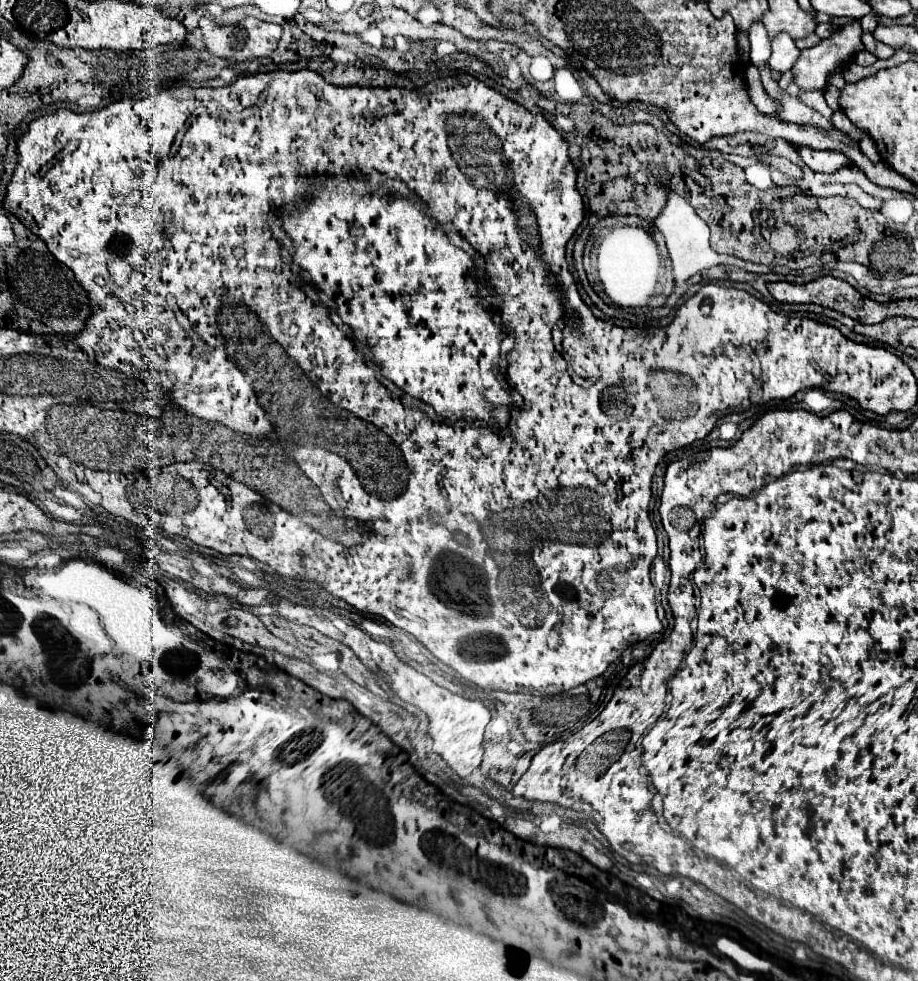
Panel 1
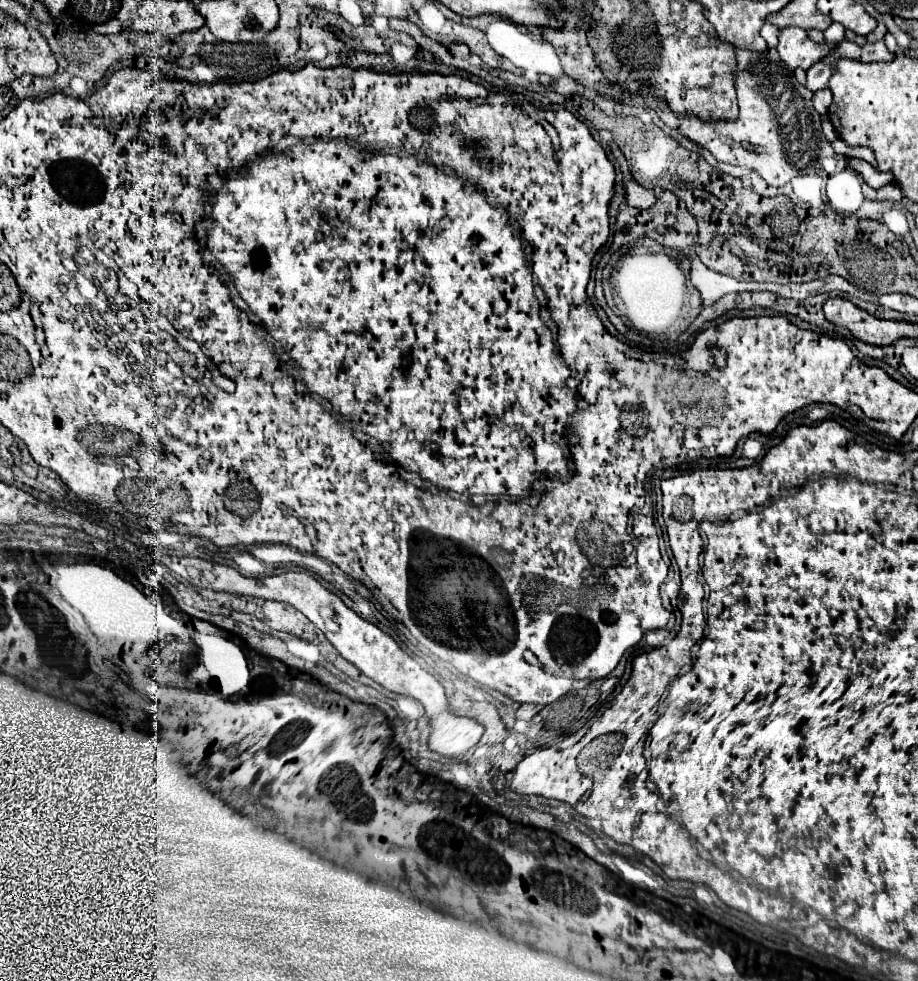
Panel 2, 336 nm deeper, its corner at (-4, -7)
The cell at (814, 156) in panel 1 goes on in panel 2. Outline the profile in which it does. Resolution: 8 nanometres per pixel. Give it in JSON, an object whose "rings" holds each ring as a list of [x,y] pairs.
{"rings":[[[850,158],[850,168],[852,168],[854,172],[858,172],[870,188],[882,188],[882,186],[886,186],[886,184],[892,184],[892,182],[894,182],[894,176],[892,176],[890,172],[874,170],[868,162],[858,160],[858,158]]]}

